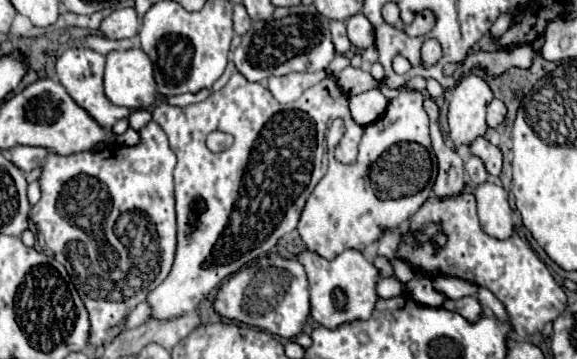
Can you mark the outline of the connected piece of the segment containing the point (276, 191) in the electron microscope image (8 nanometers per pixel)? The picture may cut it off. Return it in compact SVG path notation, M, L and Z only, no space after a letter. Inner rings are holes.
M237 71L221 91L215 91L209 99L201 103L187 107L161 103L153 109L153 121L163 127L169 137L169 145L177 155L177 253L169 277L147 297L153 319L171 321L193 313L203 297L207 297L211 289L215 289L227 275L235 273L245 263L273 249L285 233L297 227L311 191L327 171L325 131L329 121L333 121L335 117L345 119L347 133L363 133L365 129L351 117L349 95L343 91L333 75L309 87L293 105L277 103L271 91L263 87L263 83L251 83ZM217 129L229 131L233 135L235 141L231 149L225 149L221 153L213 153L207 149L205 137Z

